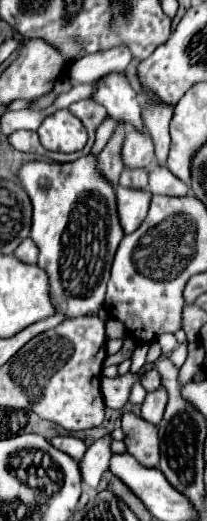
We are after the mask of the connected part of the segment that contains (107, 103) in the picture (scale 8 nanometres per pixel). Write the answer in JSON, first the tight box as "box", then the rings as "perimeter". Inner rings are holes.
{"box":[92,71,142,129],"perimeter":[[[114,71],[112,75],[104,75],[94,85],[96,89],[92,93],[92,99],[102,107],[106,107],[110,117],[122,119],[142,129],[142,117],[140,117],[142,109],[136,103],[136,91],[128,81],[126,71]]]}

